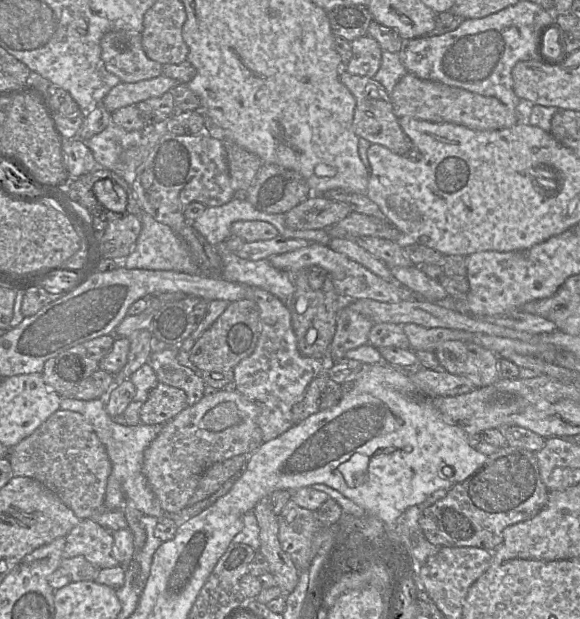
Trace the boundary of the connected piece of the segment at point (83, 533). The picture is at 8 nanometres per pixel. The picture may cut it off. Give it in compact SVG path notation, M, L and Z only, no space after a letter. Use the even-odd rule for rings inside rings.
M84 519L65 537L63 559L81 556L98 569L119 565L115 558L112 532L93 521Z

